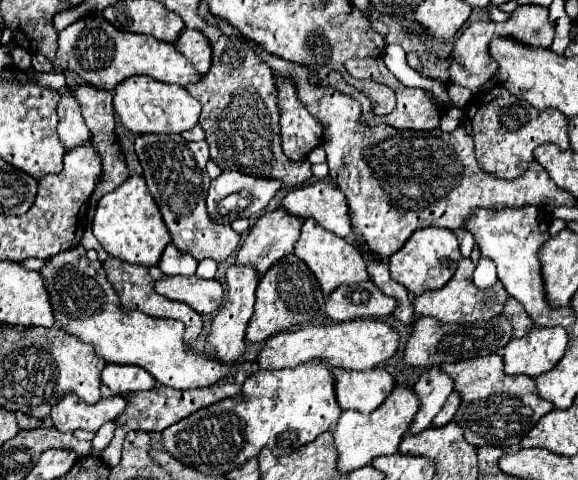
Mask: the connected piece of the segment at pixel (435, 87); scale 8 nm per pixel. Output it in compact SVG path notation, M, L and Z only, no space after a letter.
M389 44L389 46L385 48L385 52L383 52L383 62L385 62L385 66L387 66L403 84L407 84L407 86L419 86L419 88L423 88L423 90L433 90L433 92L437 92L437 100L445 102L445 108L453 106L449 94L443 90L443 86L441 86L437 80L421 76L417 70L413 70L413 68L407 64L407 54L405 54L405 50L403 50L401 46Z

